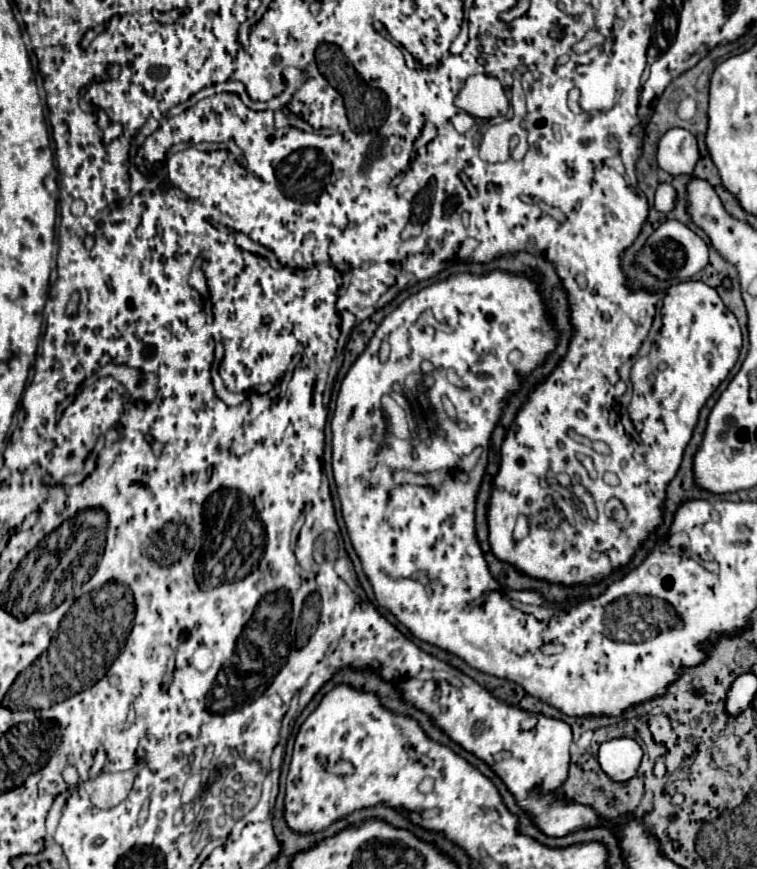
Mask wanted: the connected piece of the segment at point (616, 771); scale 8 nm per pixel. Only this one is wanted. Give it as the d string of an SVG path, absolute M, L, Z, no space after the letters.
M622 737L610 741L602 743L599 747L600 766L614 781L628 781L629 777L635 775L643 751L631 738Z

